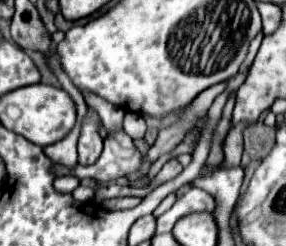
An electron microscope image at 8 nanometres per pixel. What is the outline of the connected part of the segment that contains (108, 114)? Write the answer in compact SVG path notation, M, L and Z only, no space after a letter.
M84 91L82 94L86 100L87 106L98 112L108 133L116 131L122 127L125 115L125 110L123 108L114 106L94 93Z

